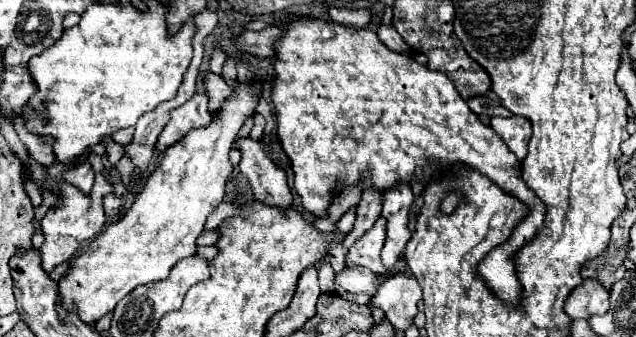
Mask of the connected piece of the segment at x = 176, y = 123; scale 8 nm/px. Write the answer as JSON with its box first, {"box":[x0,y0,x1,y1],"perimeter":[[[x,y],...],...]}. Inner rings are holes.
{"box":[157,93,211,157],"perimeter":[[[195,93],[185,105],[171,111],[171,121],[165,125],[163,133],[157,139],[159,157],[177,141],[181,141],[191,129],[207,127],[209,123],[211,123],[211,115],[207,111],[207,95]]]}

